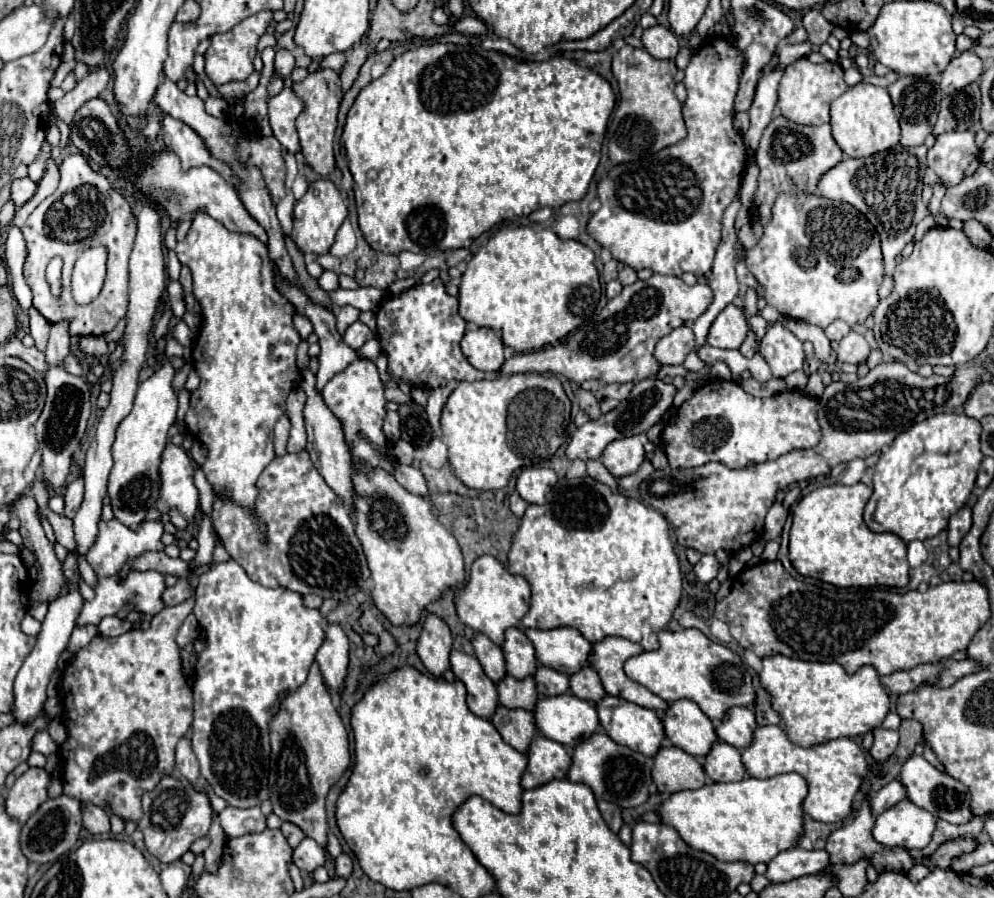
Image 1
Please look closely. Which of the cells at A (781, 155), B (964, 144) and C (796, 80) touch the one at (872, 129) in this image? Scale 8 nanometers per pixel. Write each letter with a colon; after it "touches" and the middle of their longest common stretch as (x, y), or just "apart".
A: touches (835, 141)
B: apart
C: touches (832, 101)

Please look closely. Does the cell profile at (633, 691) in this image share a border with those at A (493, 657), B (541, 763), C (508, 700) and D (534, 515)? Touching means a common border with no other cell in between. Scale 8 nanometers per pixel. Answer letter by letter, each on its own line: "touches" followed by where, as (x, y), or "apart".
A: apart
B: apart
C: apart
D: touches (621, 637)

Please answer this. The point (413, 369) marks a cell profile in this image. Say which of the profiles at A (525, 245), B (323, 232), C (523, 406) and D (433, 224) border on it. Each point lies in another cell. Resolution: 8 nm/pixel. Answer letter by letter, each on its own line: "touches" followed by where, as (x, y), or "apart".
A: touches (459, 313)
B: apart
C: touches (478, 379)
D: apart

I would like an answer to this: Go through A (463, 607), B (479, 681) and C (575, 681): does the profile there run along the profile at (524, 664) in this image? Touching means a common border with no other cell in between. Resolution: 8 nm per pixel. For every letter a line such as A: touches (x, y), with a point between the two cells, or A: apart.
A: touches (506, 629)
B: apart
C: apart

